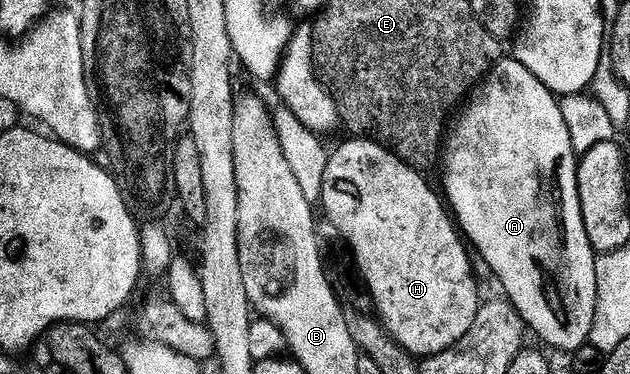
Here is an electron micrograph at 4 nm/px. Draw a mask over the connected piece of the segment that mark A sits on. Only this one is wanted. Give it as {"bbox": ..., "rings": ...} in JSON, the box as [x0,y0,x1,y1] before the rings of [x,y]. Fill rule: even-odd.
{"bbox":[441,58,577,346],"rings":[[[507,58],[496,61],[491,68],[489,65],[480,83],[465,97],[462,113],[451,122],[450,133],[442,144],[441,191],[461,235],[470,244],[474,243],[473,251],[478,251],[483,262],[494,271],[497,283],[530,332],[535,337],[542,336],[546,344],[562,346],[573,320],[577,294],[575,268],[567,255],[556,188],[548,188],[556,186],[555,180],[548,178],[552,168],[558,168],[568,140],[566,121],[554,96],[519,60]],[[522,158],[530,158],[528,164],[524,164],[526,172]]]}

